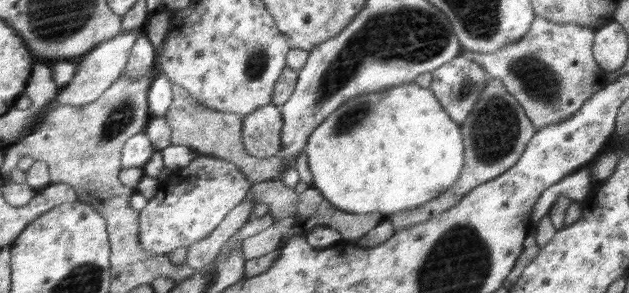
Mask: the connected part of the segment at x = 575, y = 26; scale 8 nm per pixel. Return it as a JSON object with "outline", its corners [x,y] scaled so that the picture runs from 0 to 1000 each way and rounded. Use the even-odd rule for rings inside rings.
{"outline":[[[852,58],[846,106],[789,177],[757,177],[738,171],[750,201],[763,215],[776,259],[798,273],[814,328],[825,341],[839,403],[846,406],[852,447],[884,423],[922,375],[951,307],[970,283],[941,195],[948,99],[919,78],[882,78],[866,58]],[[951,249],[951,256],[944,256]]]}

